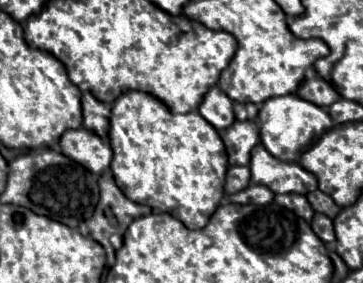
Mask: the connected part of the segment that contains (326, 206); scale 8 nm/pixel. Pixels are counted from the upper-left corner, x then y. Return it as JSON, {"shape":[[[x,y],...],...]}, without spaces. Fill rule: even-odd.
{"shape":[[[320,189],[308,193],[306,199],[310,201],[310,205],[312,205],[312,209],[314,209],[316,213],[324,213],[324,215],[328,215],[330,219],[334,219],[334,217],[338,215],[338,211],[340,211],[340,207],[332,201],[332,197],[326,195],[326,193],[322,193]]]}

